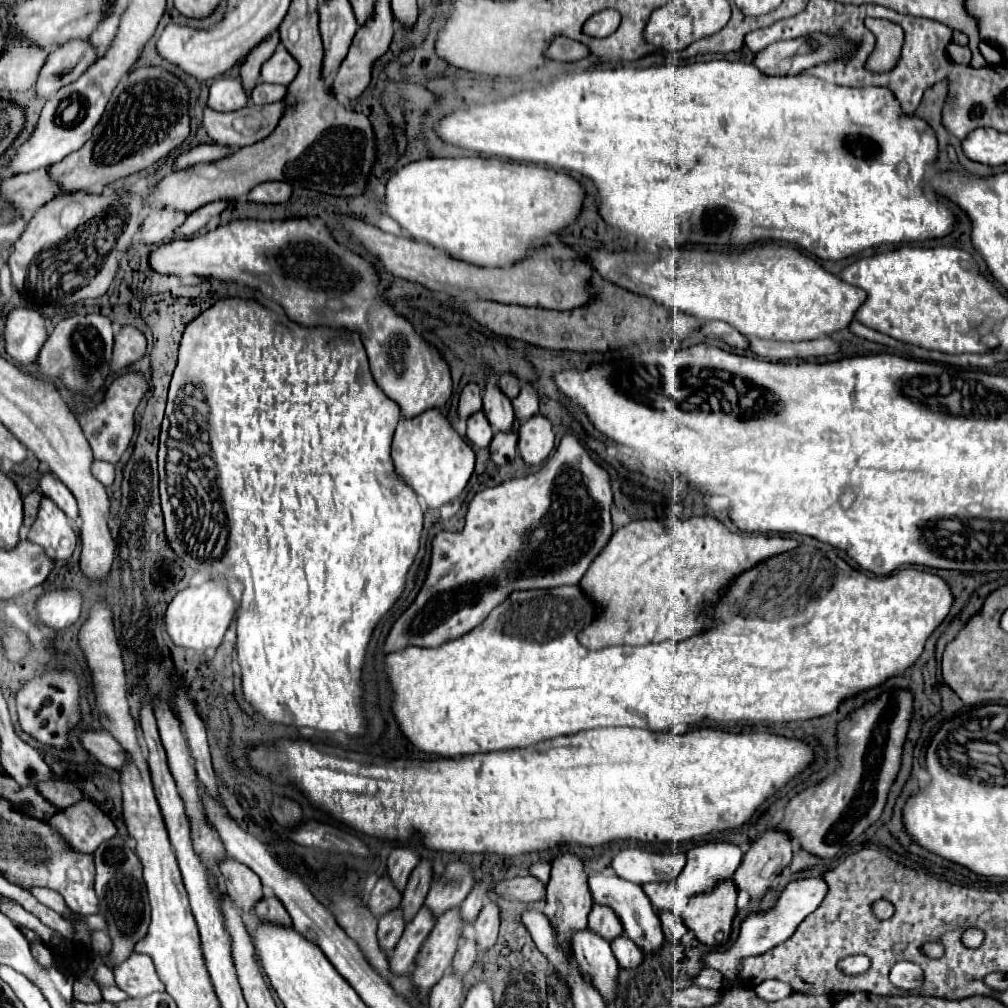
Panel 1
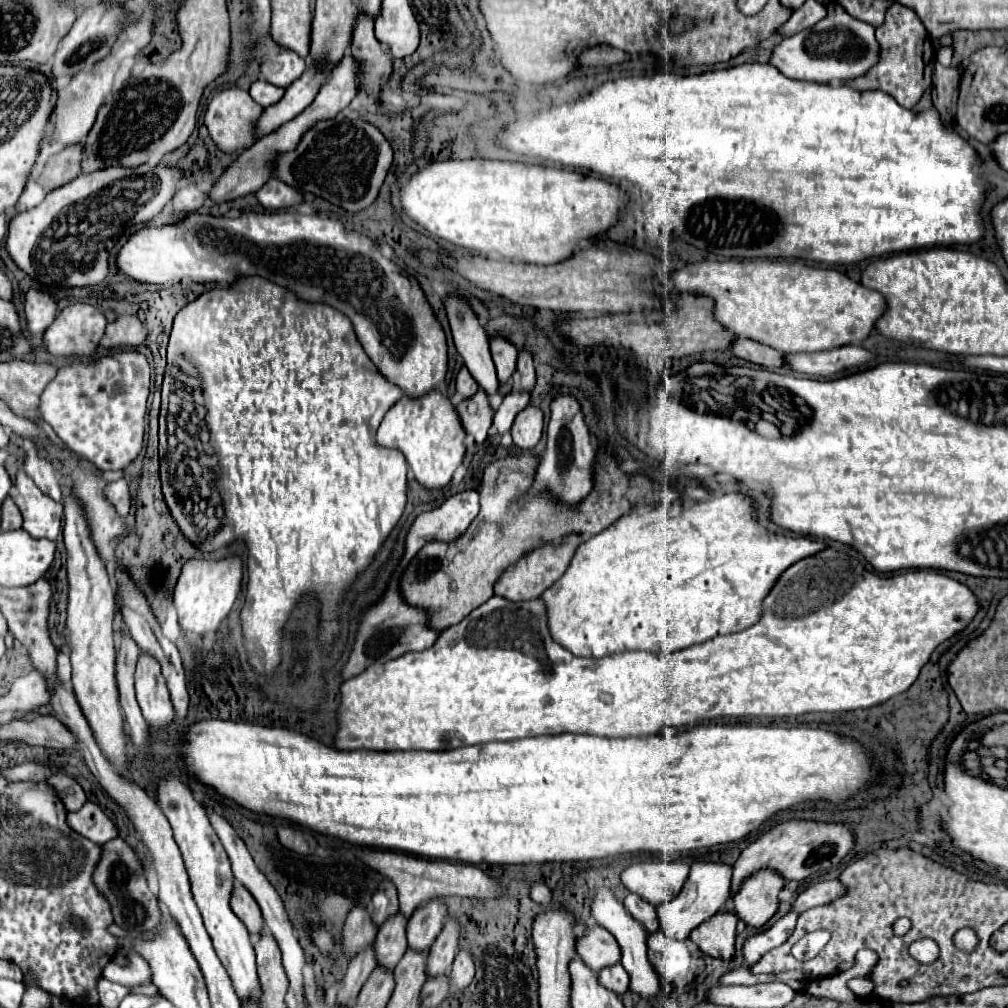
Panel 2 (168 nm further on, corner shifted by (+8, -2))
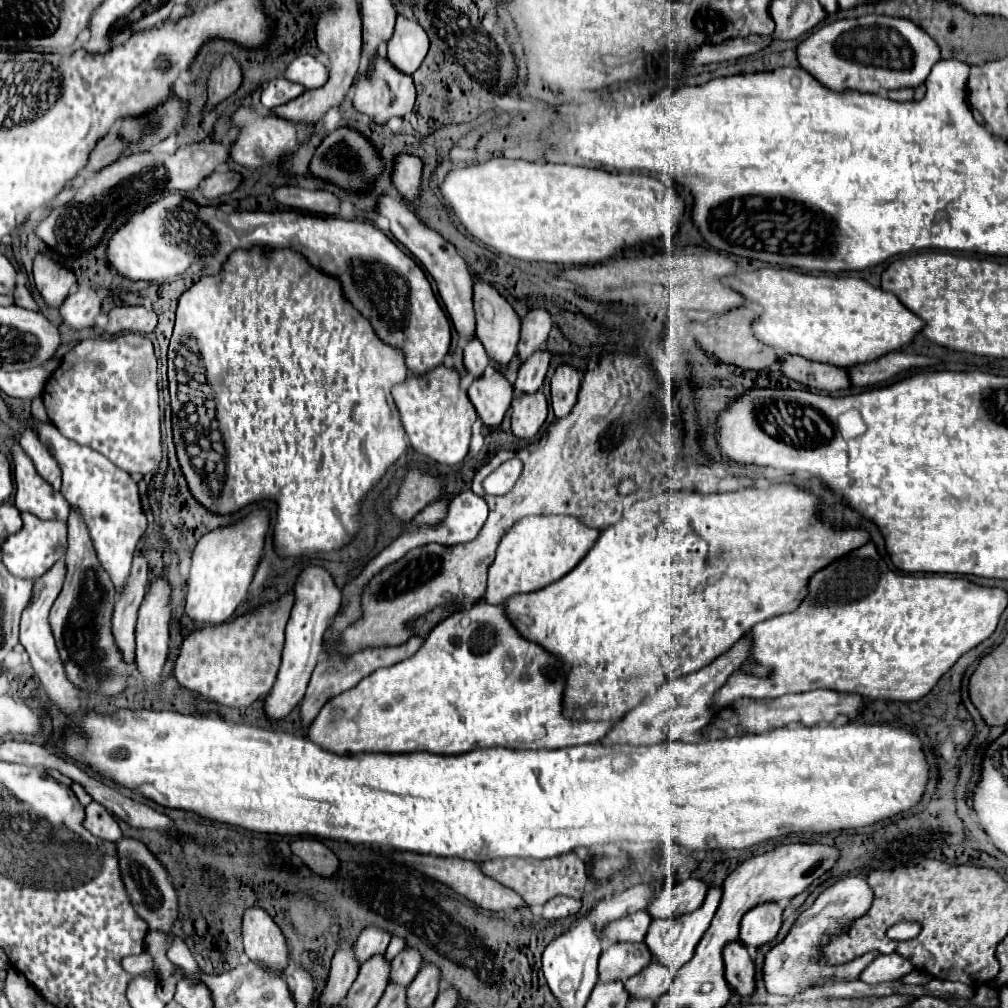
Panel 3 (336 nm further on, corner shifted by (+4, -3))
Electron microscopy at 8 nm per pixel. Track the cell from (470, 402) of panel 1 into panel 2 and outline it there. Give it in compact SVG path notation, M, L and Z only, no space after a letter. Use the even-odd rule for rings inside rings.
M462 367L460 373L458 373L458 377L456 377L456 391L462 395L462 399L470 399L472 393L478 391L476 381L472 379L472 375L468 373L466 367Z

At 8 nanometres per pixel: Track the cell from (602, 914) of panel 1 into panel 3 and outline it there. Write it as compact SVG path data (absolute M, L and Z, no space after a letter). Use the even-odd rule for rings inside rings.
M644 942L640 944L616 944L602 952L598 964L598 976L602 982L624 982L636 976L652 962L652 954Z

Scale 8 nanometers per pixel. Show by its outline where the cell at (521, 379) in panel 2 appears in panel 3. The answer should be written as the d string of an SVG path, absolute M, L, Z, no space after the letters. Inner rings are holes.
M534 308L534 310L530 310L530 312L522 318L520 340L518 340L518 356L520 356L522 362L524 362L532 352L536 352L538 348L544 346L550 328L552 328L550 312L542 310L542 308Z

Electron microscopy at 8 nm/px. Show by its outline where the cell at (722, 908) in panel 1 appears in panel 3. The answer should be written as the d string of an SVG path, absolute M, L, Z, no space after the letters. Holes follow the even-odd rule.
M740 942L724 948L724 964L726 964L726 982L740 996L750 996L754 992L754 964Z

